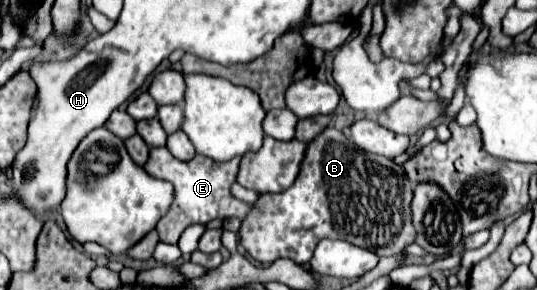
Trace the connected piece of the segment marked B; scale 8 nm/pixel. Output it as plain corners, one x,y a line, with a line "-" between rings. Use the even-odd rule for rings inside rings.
327,126
307,144
307,156
303,156
303,168
299,170
295,184
279,194
259,194
257,202
251,206
251,214
245,216
239,230
239,242
245,252
251,258
269,264
277,258
291,258
297,264
307,264
317,242
323,238
347,240
377,256
399,256
415,242
415,228
411,224
411,182
407,180
403,166
395,164
391,158
359,150
353,140
335,126

